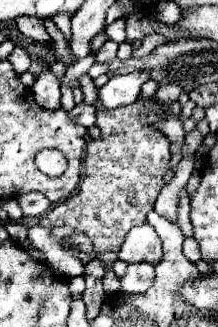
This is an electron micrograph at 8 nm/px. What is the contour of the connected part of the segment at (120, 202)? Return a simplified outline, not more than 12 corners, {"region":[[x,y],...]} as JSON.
{"region":[[97,101],[79,189],[41,217],[117,253],[147,223],[179,101]]}

